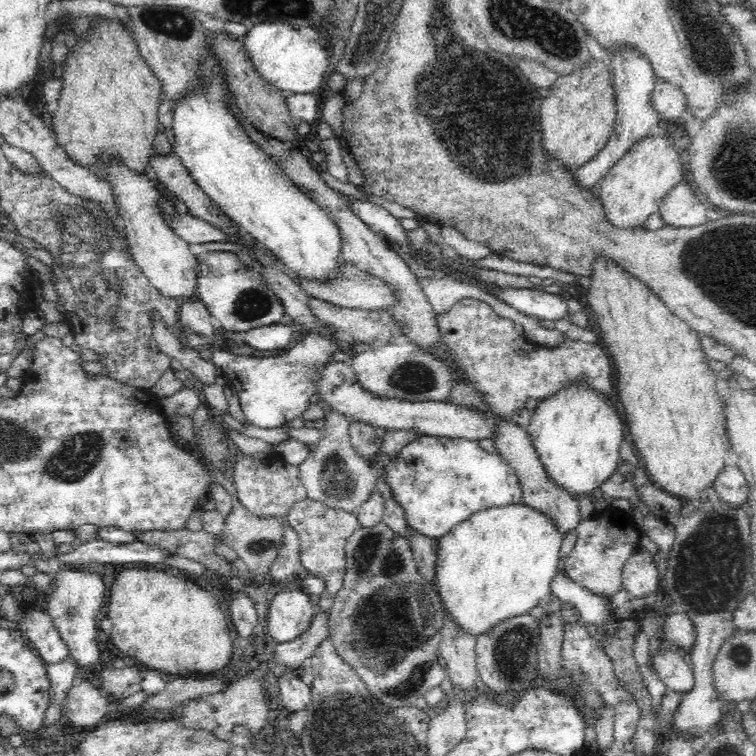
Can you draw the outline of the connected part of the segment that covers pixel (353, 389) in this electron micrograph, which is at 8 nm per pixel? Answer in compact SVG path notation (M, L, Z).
M350 361L334 362L334 364L330 364L330 366L326 368L325 375L322 376L322 382L318 394L320 394L326 404L334 406L334 409L342 415L350 415L354 417L356 421L366 422L375 428L379 426L386 430L393 428L416 428L420 429L420 431L424 431L424 434L426 435L462 437L470 440L480 440L490 436L489 422L487 422L485 416L474 413L473 411L454 407L454 405L450 405L449 402L446 402L445 400L402 401L396 399L372 399L370 395L367 395L366 392L359 388L357 379L355 378L355 371L353 370Z

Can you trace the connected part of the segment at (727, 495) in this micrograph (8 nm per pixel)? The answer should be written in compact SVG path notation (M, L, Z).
M724 465L712 482L713 488L726 502L732 505L747 505L749 486L742 469L736 466Z

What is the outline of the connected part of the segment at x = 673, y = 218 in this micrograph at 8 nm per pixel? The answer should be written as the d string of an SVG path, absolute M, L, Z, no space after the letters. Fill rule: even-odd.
M687 179L671 188L659 206L666 225L694 226L708 221L706 213L710 208L702 204L696 193Z

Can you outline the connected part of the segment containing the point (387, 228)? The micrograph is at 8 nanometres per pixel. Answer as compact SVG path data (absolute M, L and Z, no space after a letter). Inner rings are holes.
M353 200L352 202L354 211L366 223L372 225L374 229L384 233L394 243L394 248L398 249L400 253L406 255L410 250L413 250L407 243L405 230L400 225L400 221L392 213L372 201L363 202L361 200Z

